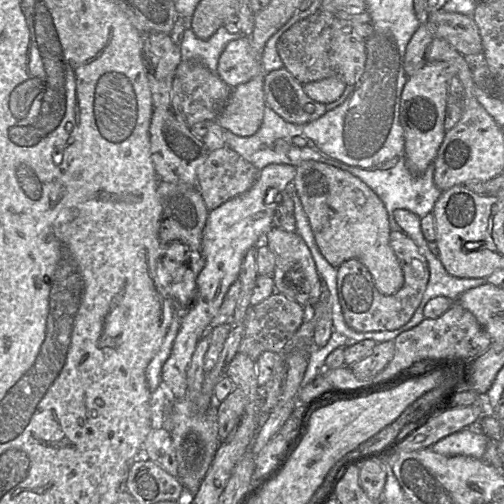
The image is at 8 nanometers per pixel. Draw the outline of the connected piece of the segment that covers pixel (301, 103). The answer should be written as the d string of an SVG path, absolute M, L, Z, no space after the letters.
M285 67L265 74L263 90L266 105L287 122L305 124L327 112L326 104L308 97Z

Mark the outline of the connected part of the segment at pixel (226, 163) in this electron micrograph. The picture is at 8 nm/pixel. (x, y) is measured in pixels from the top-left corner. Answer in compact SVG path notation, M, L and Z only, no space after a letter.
M229 147L209 151L198 168L197 188L209 211L248 191L259 170Z

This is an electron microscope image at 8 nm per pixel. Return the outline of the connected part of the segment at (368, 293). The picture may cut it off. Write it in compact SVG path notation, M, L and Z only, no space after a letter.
M391 231L390 246L403 271L403 286L394 294L380 293L366 266L352 258L337 267L337 294L346 324L357 332L393 331L405 325L413 316L424 295L428 280L427 261L417 245L403 232Z

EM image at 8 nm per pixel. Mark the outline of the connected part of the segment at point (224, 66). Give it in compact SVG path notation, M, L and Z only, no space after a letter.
M243 36L227 44L219 58L217 74L234 89L250 81L260 70L261 64L255 58L251 39Z

